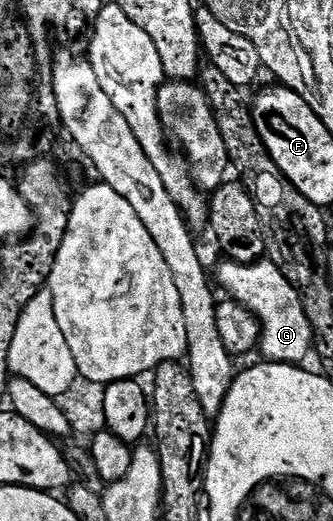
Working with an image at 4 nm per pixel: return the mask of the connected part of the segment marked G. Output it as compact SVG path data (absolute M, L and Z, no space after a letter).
M232 261L222 262L222 267L215 271L215 279L226 287L228 298L236 299L241 306L246 307L252 315L256 315L261 322L261 341L259 351L264 358L271 363L292 363L294 365L304 364L305 354L312 352L315 347L311 321L307 319L307 313L303 309L303 301L279 273L279 269L268 261L255 263L234 263Z

